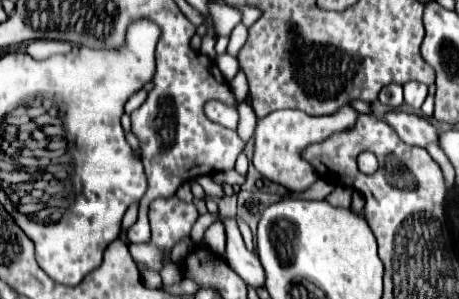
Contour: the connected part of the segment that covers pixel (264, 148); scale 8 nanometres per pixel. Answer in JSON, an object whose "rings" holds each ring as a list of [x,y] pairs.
{"rings":[[[345,106],[341,112],[331,116],[309,116],[299,110],[277,110],[269,116],[259,119],[255,126],[255,168],[269,180],[293,190],[305,192],[317,180],[315,168],[301,156],[301,152],[315,142],[329,138],[335,132],[345,132],[355,126],[359,112]]]}

